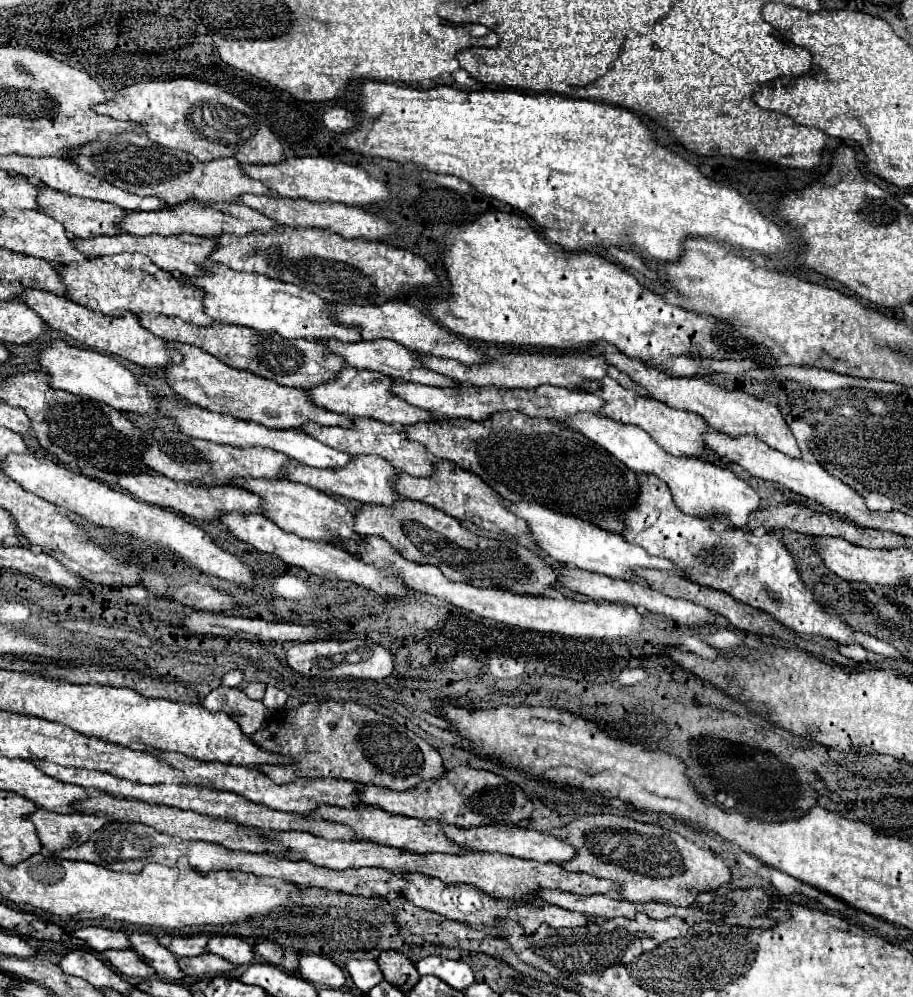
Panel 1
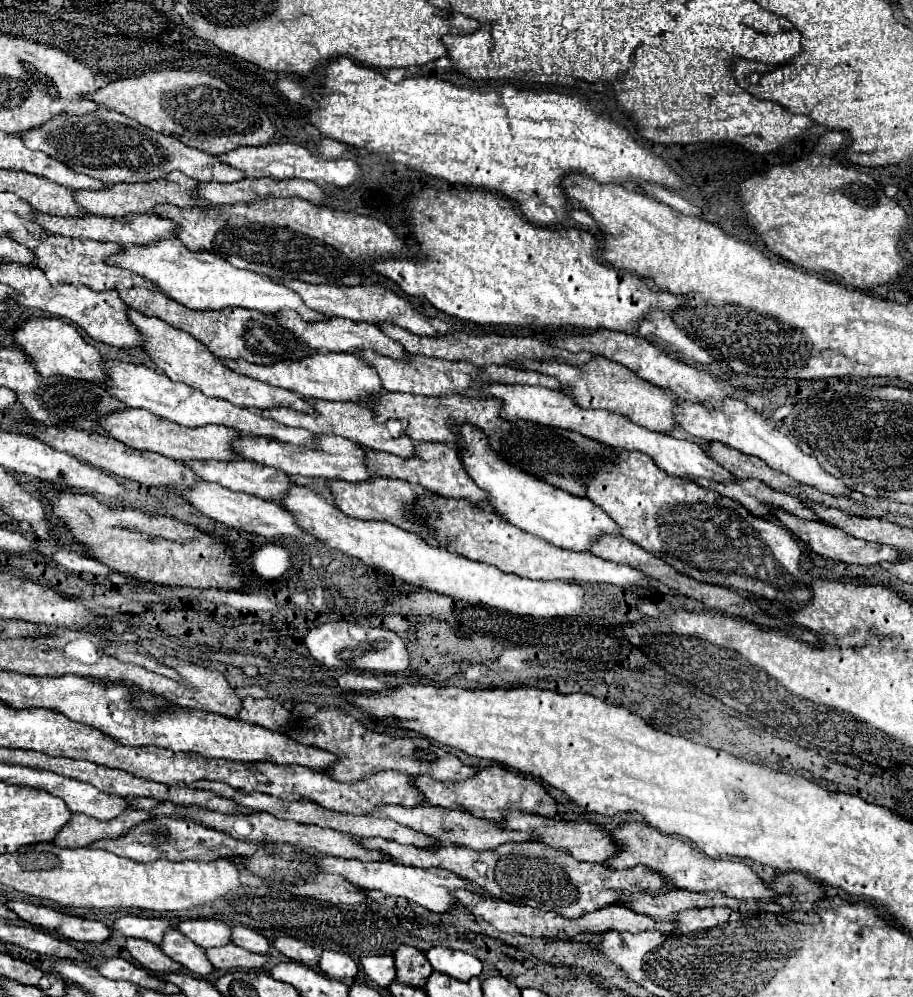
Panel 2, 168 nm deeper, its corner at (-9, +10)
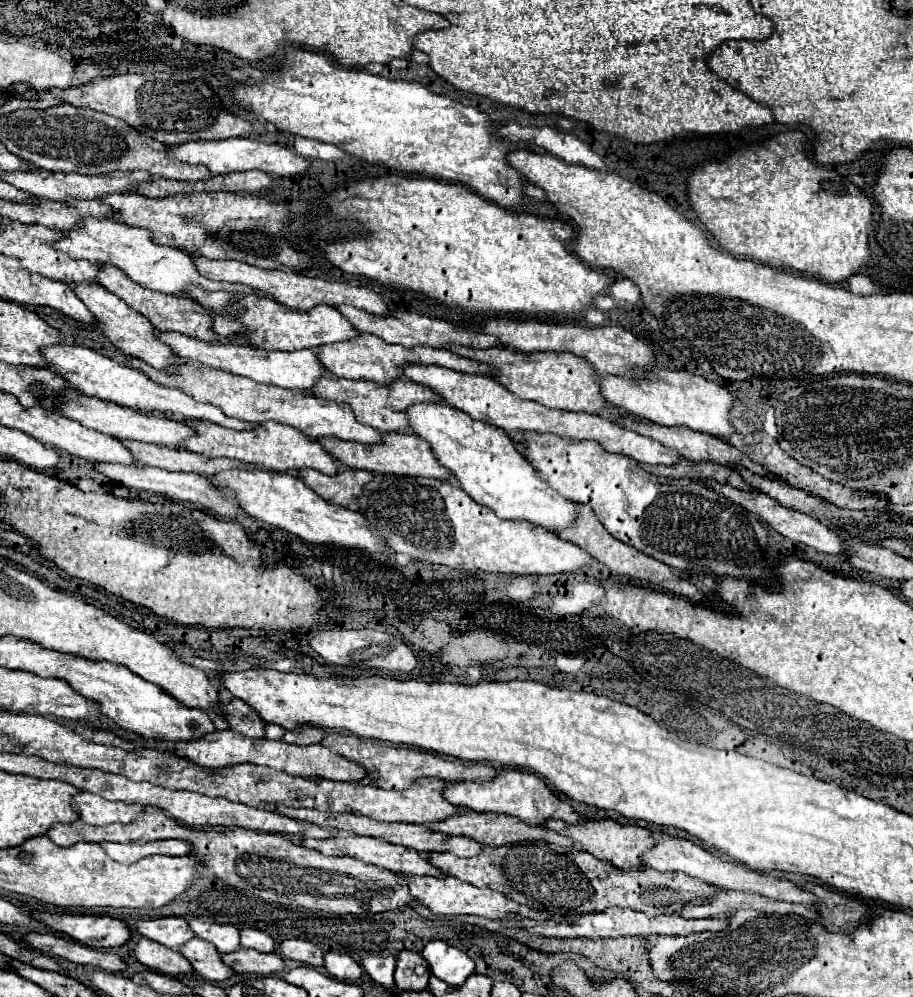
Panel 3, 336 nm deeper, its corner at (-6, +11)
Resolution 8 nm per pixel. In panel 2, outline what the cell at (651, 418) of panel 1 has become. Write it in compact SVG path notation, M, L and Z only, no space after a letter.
M524 360L524 362L520 362L520 368L544 372L546 376L560 380L560 384L564 386L562 392L568 394L574 402L578 402L578 406L594 408L594 410L596 408L612 410L612 412L628 416L638 426L644 426L644 428L656 430L656 432L670 432L676 426L676 422L672 418L672 410L676 404L672 394L648 384L646 380L632 374L632 370L628 370L616 362L590 360L582 366L566 366L566 364L556 364L556 362L548 362L548 360L544 360L544 362Z

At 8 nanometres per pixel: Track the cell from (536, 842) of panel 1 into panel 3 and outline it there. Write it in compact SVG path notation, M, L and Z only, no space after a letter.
M547 819L545 821L547 829L557 831L559 835L567 835L569 839L573 839L581 849L585 849L587 853L595 855L597 859L609 861L619 869L637 869L641 867L639 857L653 847L653 843L657 841L649 829L639 827L639 825L619 825L613 819L603 819L603 821L591 821L591 823L579 823L579 825L571 825L565 821L555 821L555 819Z

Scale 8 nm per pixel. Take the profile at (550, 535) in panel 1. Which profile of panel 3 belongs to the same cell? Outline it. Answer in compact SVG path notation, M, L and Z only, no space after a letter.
M417 403L409 407L409 421L413 431L431 443L437 461L459 479L463 491L479 505L493 509L499 519L529 521L551 533L559 533L575 523L579 505L545 485L533 465L517 453L505 431L439 403Z

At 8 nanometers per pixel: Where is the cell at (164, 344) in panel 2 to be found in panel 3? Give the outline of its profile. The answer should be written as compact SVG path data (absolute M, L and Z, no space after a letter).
M99 283L75 285L75 293L89 307L89 311L95 315L95 321L99 323L99 329L103 331L103 335L115 347L119 347L125 355L139 357L139 359L143 359L147 365L151 365L157 371L169 371L171 367L177 369L179 365L183 365L183 361L173 353L173 349L155 335L155 327L151 325L151 321L147 321L139 311L131 309L125 301L117 299L105 287L101 287Z

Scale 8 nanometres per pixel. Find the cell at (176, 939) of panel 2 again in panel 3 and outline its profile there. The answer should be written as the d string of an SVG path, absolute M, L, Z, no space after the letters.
M193 937L185 945L181 945L179 953L187 957L193 965L193 971L207 981L225 981L233 975L233 971L227 969L221 961L221 953L213 949L213 945L209 945L207 941Z

